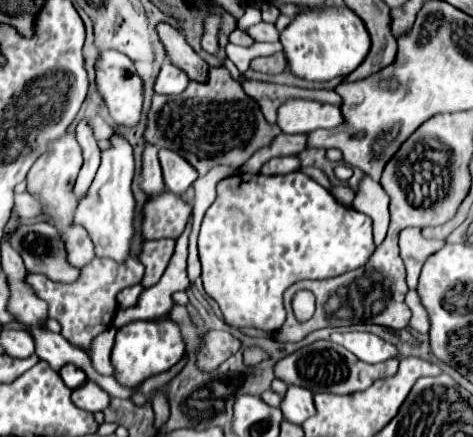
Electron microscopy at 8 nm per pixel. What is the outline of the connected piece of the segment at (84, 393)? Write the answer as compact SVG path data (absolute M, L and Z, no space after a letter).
M86 381L82 387L78 387L76 391L72 391L72 403L84 411L96 413L96 411L104 411L110 403L110 397L106 391L102 391L96 383Z

